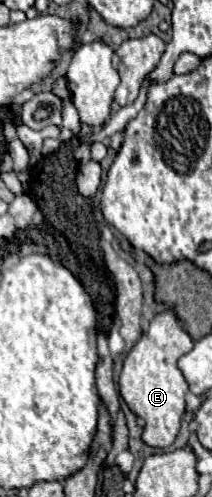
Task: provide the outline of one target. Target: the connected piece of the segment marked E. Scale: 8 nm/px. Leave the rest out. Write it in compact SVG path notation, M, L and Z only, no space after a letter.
M163 311L153 317L149 331L141 335L141 339L125 357L119 377L119 391L129 409L145 421L141 439L149 447L165 449L177 437L179 423L185 413L185 395L189 393L189 385L177 369L177 359L189 353L191 347L193 341L181 329L181 323L173 315L173 311Z

